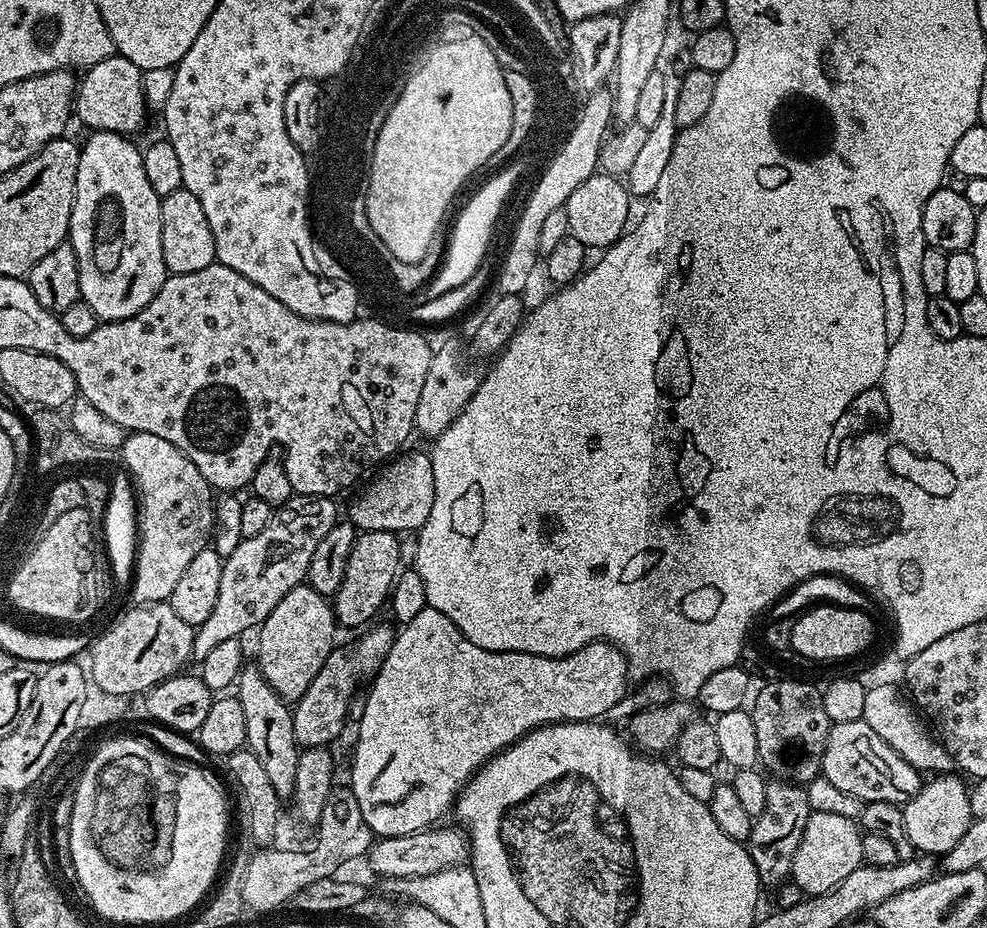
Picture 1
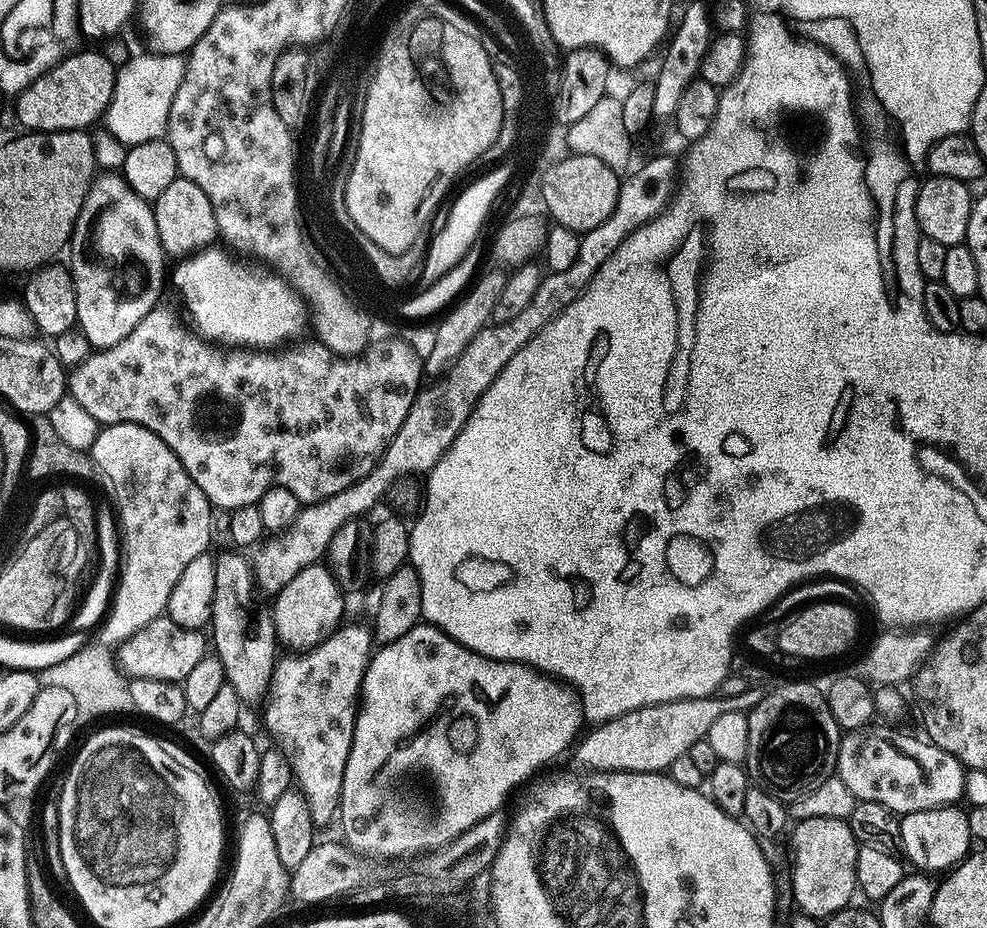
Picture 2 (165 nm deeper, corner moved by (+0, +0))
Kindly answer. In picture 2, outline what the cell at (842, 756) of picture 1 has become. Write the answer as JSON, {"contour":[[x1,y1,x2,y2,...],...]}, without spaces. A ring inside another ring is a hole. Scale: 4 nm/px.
{"contour":[[848,730,840,737,840,749,838,750,838,758,836,759,836,771,840,780,846,782,846,786,850,789,850,794,856,796,857,801,869,800,870,802,878,802,882,806,886,806,891,812,900,816,905,816,911,812,918,810,934,810,935,808,947,808,957,803,956,795,960,796,966,787,966,769,961,764,960,759,954,754,950,754,946,750,942,750,937,744,932,743,927,738,919,740,916,736,903,736,900,732,872,732,873,730]]}

